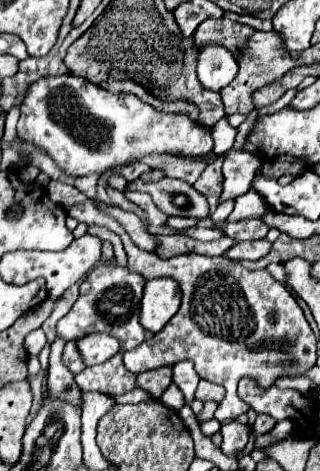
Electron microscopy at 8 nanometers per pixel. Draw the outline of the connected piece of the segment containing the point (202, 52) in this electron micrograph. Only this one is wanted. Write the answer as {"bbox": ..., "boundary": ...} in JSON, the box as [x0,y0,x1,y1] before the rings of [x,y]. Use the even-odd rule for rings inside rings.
{"bbox":[197,44,237,92],"boundary":[[[203,44],[197,50],[197,76],[205,88],[217,92],[237,76],[237,62],[225,46]]]}

